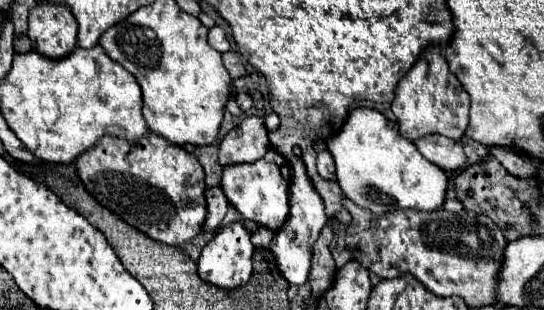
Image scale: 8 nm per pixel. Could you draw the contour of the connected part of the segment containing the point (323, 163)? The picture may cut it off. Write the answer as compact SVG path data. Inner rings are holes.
M328 150L318 152L318 172L326 180L336 180L336 174L334 174L334 158L328 154Z

